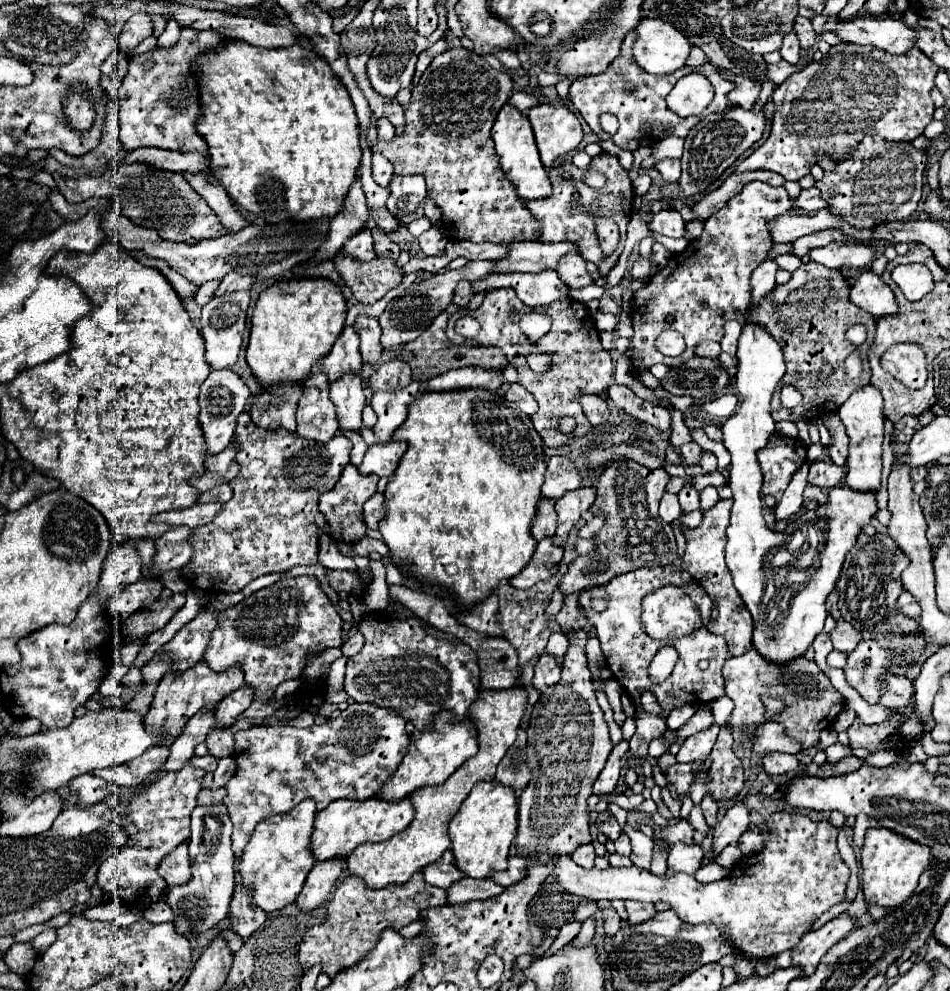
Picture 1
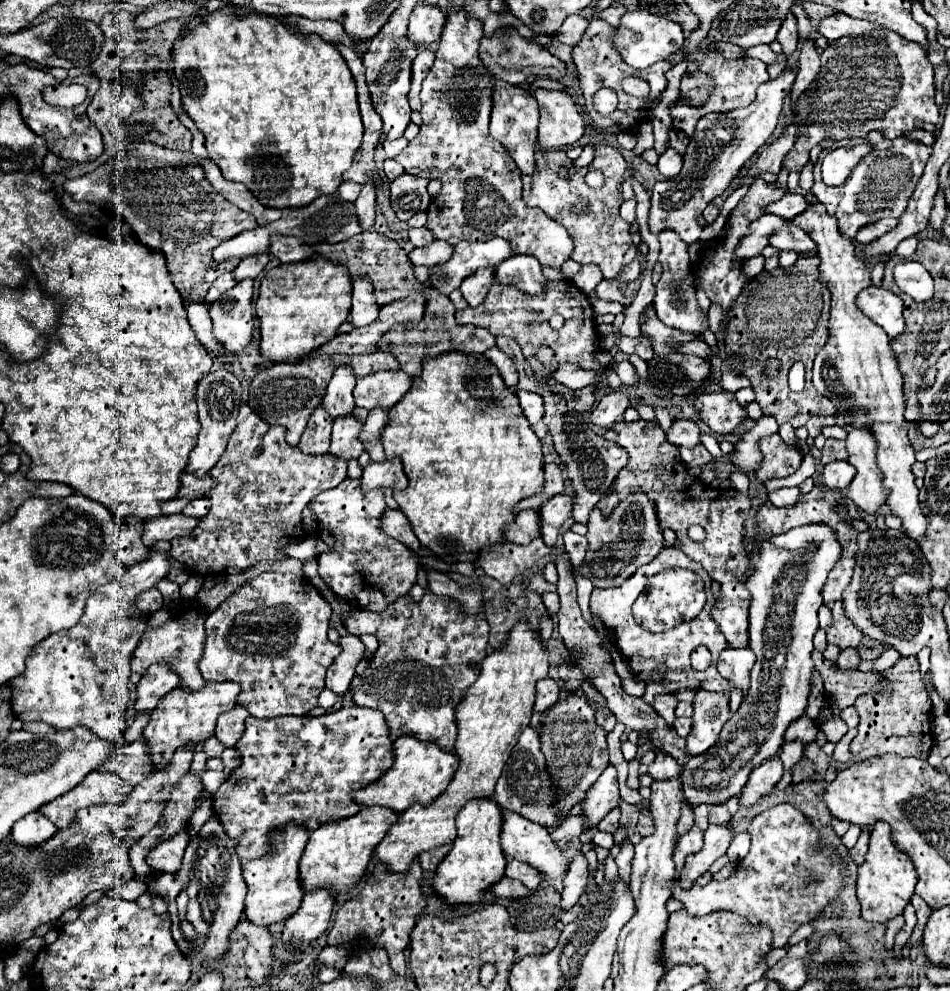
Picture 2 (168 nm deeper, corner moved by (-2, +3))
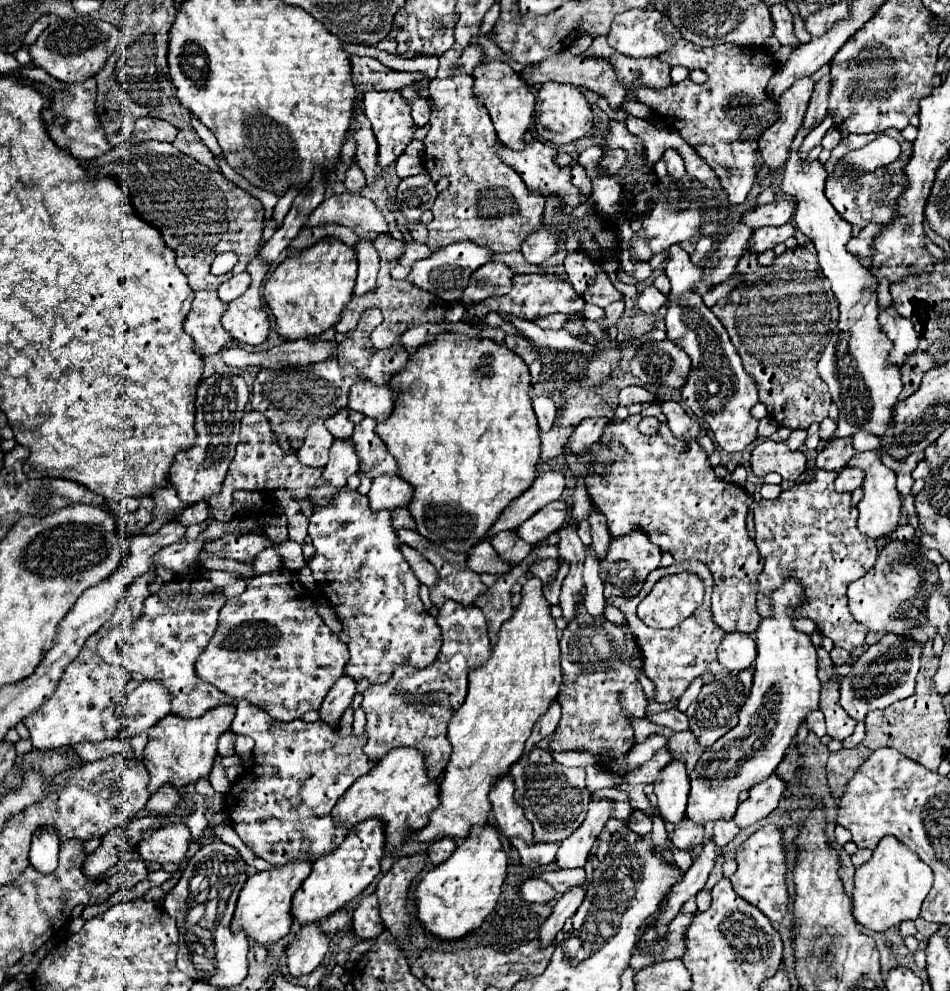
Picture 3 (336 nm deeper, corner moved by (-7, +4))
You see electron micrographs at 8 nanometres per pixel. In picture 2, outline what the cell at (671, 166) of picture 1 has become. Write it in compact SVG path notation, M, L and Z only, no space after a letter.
M668 148L660 158L658 158L658 170L660 170L660 174L664 176L664 178L674 178L678 172L680 172L680 168L682 168L682 156L676 152L676 150L672 150L672 148Z

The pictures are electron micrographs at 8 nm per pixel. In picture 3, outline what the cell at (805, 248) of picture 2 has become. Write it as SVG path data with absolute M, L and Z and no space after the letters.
M785 223L783 227L761 227L759 231L753 231L747 251L751 253L763 253L767 249L773 249L777 243L787 241L793 237L793 225Z

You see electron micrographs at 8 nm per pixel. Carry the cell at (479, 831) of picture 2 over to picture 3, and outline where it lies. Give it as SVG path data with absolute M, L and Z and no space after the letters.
M473 827L469 837L451 853L451 859L431 869L417 885L413 893L417 921L439 941L459 941L479 929L495 909L505 877L507 853L501 849L495 827Z

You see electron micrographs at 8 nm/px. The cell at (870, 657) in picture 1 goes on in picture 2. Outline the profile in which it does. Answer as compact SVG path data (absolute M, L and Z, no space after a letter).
M846 648L846 650L840 652L836 664L840 666L840 670L856 670L860 666L860 662L862 662L862 658L860 658L858 650L856 648Z

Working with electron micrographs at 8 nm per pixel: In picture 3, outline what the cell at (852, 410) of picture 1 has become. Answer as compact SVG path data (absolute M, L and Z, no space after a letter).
M865 451L865 453L855 453L847 467L859 467L865 471L865 481L863 481L863 491L865 497L859 501L857 509L859 509L859 519L857 519L857 529L871 537L871 539L879 539L879 537L891 537L893 531L899 527L899 519L901 519L901 495L895 489L895 473L885 467L879 459L879 455L875 451Z

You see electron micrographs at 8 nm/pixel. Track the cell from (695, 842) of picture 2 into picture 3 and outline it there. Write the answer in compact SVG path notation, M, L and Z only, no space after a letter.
M685 819L679 825L671 825L665 821L665 829L667 829L667 835L671 837L671 843L679 849L693 851L703 843L703 827L699 827L697 823L691 823L689 819Z

